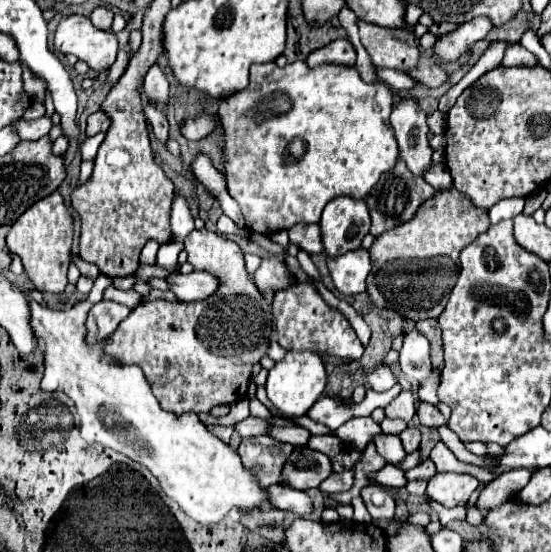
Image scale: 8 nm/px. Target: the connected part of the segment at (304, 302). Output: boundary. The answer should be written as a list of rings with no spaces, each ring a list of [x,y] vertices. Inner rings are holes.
[[[294,283],[294,287],[278,291],[272,301],[272,315],[278,331],[278,343],[286,351],[312,351],[316,355],[328,355],[346,361],[360,359],[364,353],[364,347],[346,317],[328,307],[318,291],[308,283]]]

